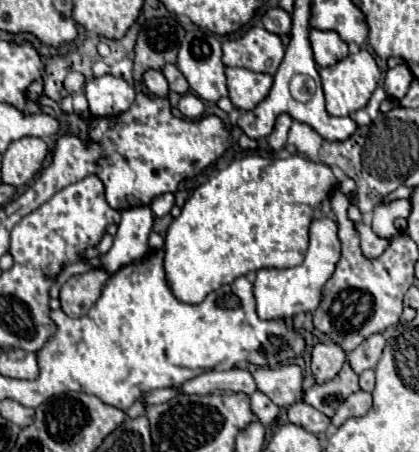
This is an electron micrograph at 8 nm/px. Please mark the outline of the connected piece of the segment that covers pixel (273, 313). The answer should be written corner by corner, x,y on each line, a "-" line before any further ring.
318,218
310,226
310,246
304,256
304,262
294,268
266,268
256,272
254,280
254,298
256,310
262,320
290,320
292,316
306,312
312,314
322,298
322,288
332,276
340,260
340,240
336,234
336,222
330,218

